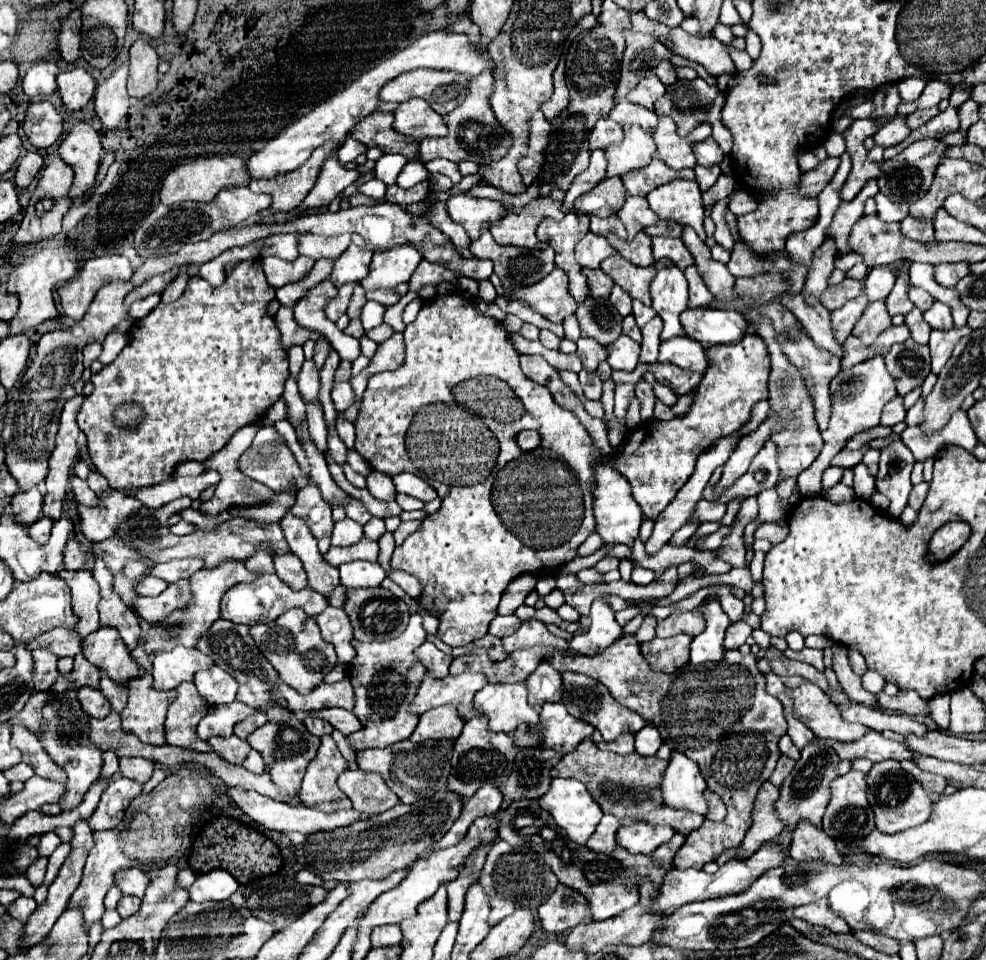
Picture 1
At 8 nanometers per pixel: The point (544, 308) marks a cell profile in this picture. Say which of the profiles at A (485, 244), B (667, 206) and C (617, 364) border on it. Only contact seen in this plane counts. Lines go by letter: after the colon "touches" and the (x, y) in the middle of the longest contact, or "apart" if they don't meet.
A: touches (536, 282)
B: apart
C: apart

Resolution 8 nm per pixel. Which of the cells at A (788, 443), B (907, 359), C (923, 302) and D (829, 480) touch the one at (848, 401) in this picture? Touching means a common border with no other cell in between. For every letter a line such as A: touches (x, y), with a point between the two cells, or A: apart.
A: touches (817, 455)
B: touches (889, 374)
C: apart
D: touches (821, 478)

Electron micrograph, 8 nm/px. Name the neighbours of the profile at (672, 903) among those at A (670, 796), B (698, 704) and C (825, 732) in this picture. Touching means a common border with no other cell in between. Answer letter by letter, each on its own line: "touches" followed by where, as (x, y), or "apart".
A: apart
B: touches (688, 868)
C: apart

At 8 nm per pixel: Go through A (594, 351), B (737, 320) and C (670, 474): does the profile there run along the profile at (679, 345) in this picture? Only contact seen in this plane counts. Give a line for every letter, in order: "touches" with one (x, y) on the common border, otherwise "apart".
A: apart
B: touches (696, 340)
C: touches (709, 362)

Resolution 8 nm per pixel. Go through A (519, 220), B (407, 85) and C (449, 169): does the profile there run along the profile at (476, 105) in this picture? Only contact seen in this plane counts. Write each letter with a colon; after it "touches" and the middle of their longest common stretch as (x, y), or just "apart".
A: apart
B: touches (464, 98)
C: touches (442, 158)

